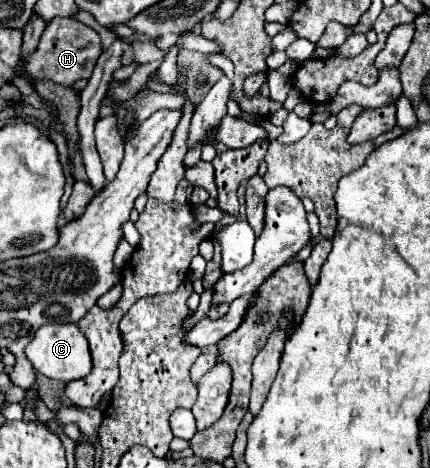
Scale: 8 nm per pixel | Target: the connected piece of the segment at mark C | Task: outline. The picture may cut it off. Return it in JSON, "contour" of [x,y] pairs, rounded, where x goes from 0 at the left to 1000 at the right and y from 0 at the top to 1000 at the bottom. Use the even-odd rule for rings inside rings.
{"contour":[[[177,692],[98,697],[79,714],[74,731],[60,739],[60,765],[74,774],[84,795],[93,795],[107,808],[126,808],[126,812],[144,812],[144,816],[167,816],[167,812],[195,808],[214,791],[214,761],[209,761],[205,726]]]}

